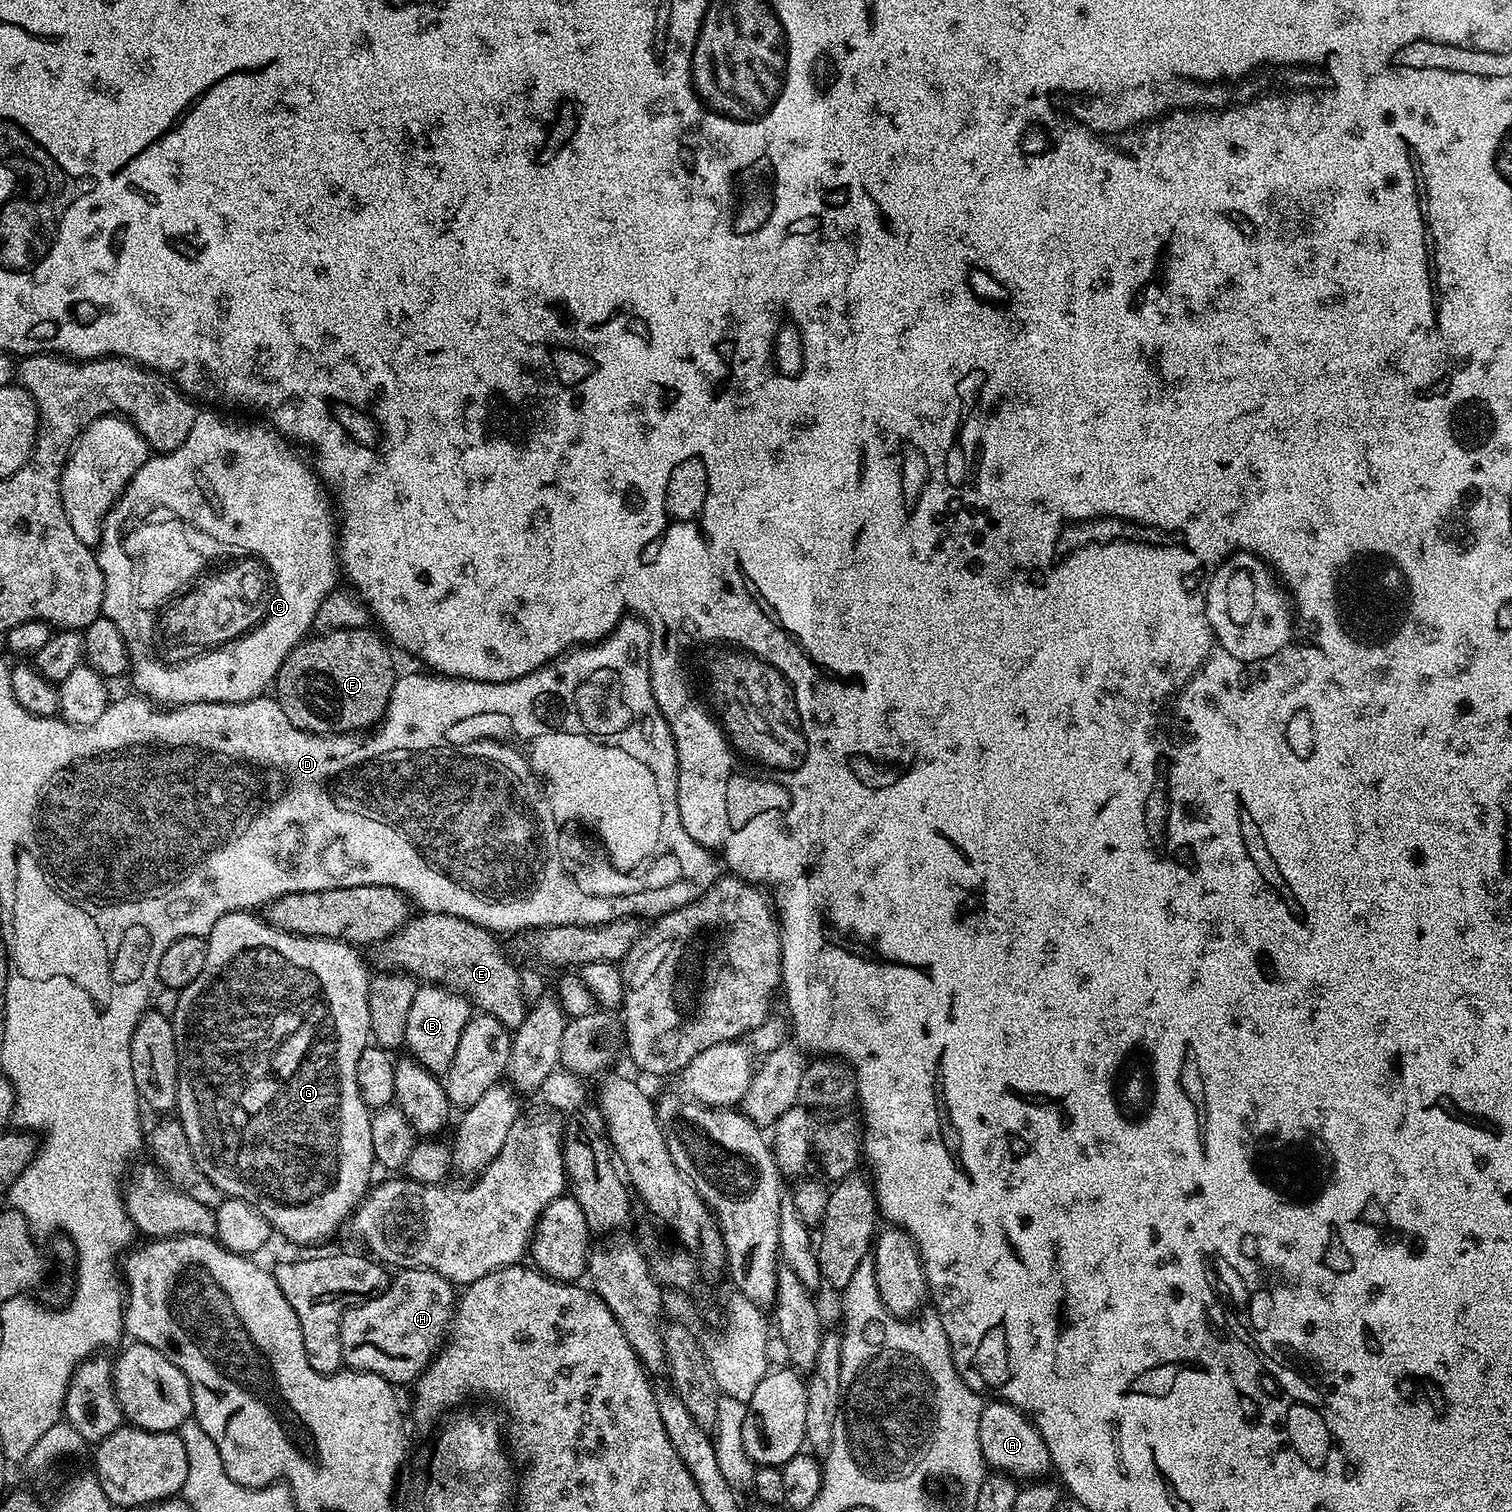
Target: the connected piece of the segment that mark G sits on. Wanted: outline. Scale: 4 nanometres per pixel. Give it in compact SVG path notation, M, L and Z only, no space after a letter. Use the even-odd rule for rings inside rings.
M245 910L225 912L222 918L218 918L206 937L208 949L202 974L198 974L190 986L179 989L178 1006L170 1018L180 1059L175 1111L180 1125L186 1130L186 1142L190 1142L190 1150L194 1150L198 1168L202 1174L206 1174L206 1178L210 1178L210 1182L214 1182L214 1186L218 1186L218 1190L224 1192L225 1197L241 1200L257 1208L269 1225L275 1231L277 1228L286 1239L296 1244L316 1244L319 1240L330 1239L343 1224L345 1227L346 1221L368 1195L373 1183L372 1168L376 1155L370 1142L372 1117L370 1109L358 1094L356 1081L358 1054L369 1047L372 1030L368 1005L370 971L360 957L359 947L347 944L344 940L296 936L268 923L263 915L255 915L258 915L255 911Z

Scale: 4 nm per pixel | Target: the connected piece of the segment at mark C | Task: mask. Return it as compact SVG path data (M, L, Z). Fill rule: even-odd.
M201 411L201 412L200 412L200 413L199 413L199 415L197 415L197 417L196 417L196 421L195 421L195 422L194 422L194 426L193 426L193 427L192 427L192 429L191 429L191 430L190 430L190 438L186 438L186 442L182 442L182 446L178 446L178 450L174 450L174 451L173 451L173 452L165 452L165 453L163 453L163 454L152 454L152 455L149 455L149 458L148 458L148 461L147 461L147 462L145 462L145 464L144 464L144 465L142 465L142 466L141 466L141 468L140 468L140 469L138 469L138 470L137 470L137 472L136 472L136 473L135 473L135 474L134 474L134 476L133 476L133 478L132 478L132 481L130 481L130 482L129 482L129 484L128 484L128 487L127 487L127 488L126 488L126 489L125 489L125 491L124 491L124 492L123 492L123 493L121 493L121 495L120 495L120 499L119 499L119 500L117 500L117 501L116 501L116 503L115 503L115 504L114 504L114 505L113 505L113 507L112 507L112 508L111 508L111 509L110 509L110 510L109 510L109 512L108 512L108 514L107 514L107 516L106 516L106 517L105 517L105 519L104 519L104 524L103 524L103 528L102 528L102 529L101 529L101 531L100 531L100 541L99 541L99 545L98 545L98 551L97 551L97 552L96 552L96 560L97 560L97 561L98 561L98 562L99 562L99 563L100 563L100 569L101 569L101 570L102 570L102 574L103 574L103 575L104 575L104 608L105 608L105 609L106 609L106 615L108 615L108 617L109 617L109 618L111 618L111 619L112 619L112 621L113 621L113 622L114 622L114 626L118 626L118 630L119 630L119 631L120 631L120 633L121 633L121 634L122 634L122 638L123 638L123 639L124 639L124 642L125 642L125 644L127 644L127 645L128 645L128 655L129 655L129 659L130 659L130 668L131 668L131 671L132 671L132 672L133 672L133 673L134 673L134 672L135 672L135 671L136 671L136 672L137 672L137 676L136 676L136 688L135 688L135 691L136 691L136 692L137 692L137 693L139 693L139 695L141 695L141 696L143 696L143 697L145 697L145 698L147 698L147 699L149 699L149 700L151 700L151 701L153 701L153 702L155 702L155 703L156 703L156 704L157 704L157 705L160 705L160 706L175 706L175 705L177 705L177 704L205 704L205 703L206 703L206 702L218 702L218 703L219 703L219 704L244 704L244 703L246 703L246 702L247 702L247 701L248 701L248 700L253 700L253 699L254 699L254 698L255 698L255 697L256 697L256 696L262 696L262 695L265 695L265 693L267 693L267 692L268 692L268 691L269 691L269 688L270 688L270 685L271 685L271 684L272 684L272 683L273 683L273 681L275 681L275 678L276 678L276 675L277 675L277 674L278 674L278 670L279 670L279 669L280 669L280 667L281 667L281 666L282 666L282 662L286 662L286 658L287 658L287 657L288 657L288 655L290 655L290 653L291 653L291 652L292 652L292 651L294 651L294 649L296 649L296 647L298 647L298 646L299 646L299 644L300 644L300 641L301 641L301 640L303 640L303 639L305 639L305 637L307 637L307 636L308 636L308 635L309 635L309 633L311 633L311 632L312 632L312 623L313 623L313 622L314 622L314 614L318 614L318 606L322 606L322 602L323 602L323 601L324 601L324 599L326 599L326 597L328 597L328 596L329 596L329 595L330 595L330 593L331 593L331 592L333 592L333 591L334 591L334 589L335 589L335 588L336 588L336 587L337 587L337 584L336 584L336 576L337 576L337 580L338 580L338 528L337 528L337 525L336 525L336 524L335 524L335 523L334 523L334 504L333 504L333 501L332 501L332 500L331 500L331 499L330 499L330 492L329 492L329 489L328 489L328 488L327 488L327 487L325 487L325 485L324 485L324 484L323 484L323 483L322 483L322 481L321 481L321 479L320 479L320 477L319 477L319 475L318 475L318 473L317 473L317 471L316 471L316 469L315 469L315 467L313 467L313 465L312 465L312 464L311 464L311 463L309 463L309 461L308 461L308 464L307 464L307 462L306 462L306 461L304 461L304 460L303 460L303 458L302 458L302 457L300 457L300 456L299 456L299 454L298 454L298 453L296 453L296 452L295 452L295 450L296 450L296 451L297 451L297 449L296 449L296 448L295 448L295 447L293 447L293 445L292 445L292 444L291 444L291 443L289 443L289 441L288 441L288 440L287 440L287 439L285 439L285 437L283 437L283 436L281 436L281 435L280 435L280 433L279 433L279 432L277 432L277 431L276 431L276 429L275 429L275 428L273 428L273 427L271 427L271 426L269 426L269 425L268 425L268 424L267 424L267 423L264 423L264 422L261 422L261 424L235 424L235 422L234 422L234 421L232 421L232 420L223 420L223 418L222 418L222 417L220 417L220 416L215 416L215 414L214 414L214 413L212 413L212 412L204 412L204 411ZM168 460L172 460L172 464L176 464L176 462L178 462L178 464L182 464L182 466L184 466L184 480L176 480L176 472L168 472L168 480L160 480L160 472L152 472L152 468L164 468L164 472L166 472L166 466L168 466ZM199 580L200 580L200 605L198 605L198 606L197 606L197 608L196 608L196 600L195 600L195 598L194 598L194 597L192 597L192 596L180 596L180 597L178 597L178 598L177 598L177 600L176 600L176 601L174 601L174 602L173 602L173 604L170 604L170 602L168 602L168 600L167 600L167 598L166 598L166 597L164 597L164 592L168 592L168 591L170 591L170 590L171 590L171 588L184 588L184 587L186 587L186 586L187 586L187 584L196 584L196 583L198 583L198 582L199 582ZM169 604L170 604L170 610L169 610L169 611L168 611L168 632L172 632L172 636L176 636L176 648L180 648L180 652L197 652L197 653L198 653L198 655L196 655L196 657L194 657L194 660L193 660L193 661L191 661L191 662L186 662L186 664L185 664L185 665L181 665L181 668L162 668L162 666L156 666L156 665L155 665L155 664L154 664L154 662L150 662L150 658L149 658L149 657L148 657L148 649L149 649L149 648L148 648L148 646L147 646L147 642L148 642L148 641L149 641L149 639L150 639L150 638L151 638L151 637L152 637L152 632L156 632L156 620L155 620L155 616L156 616L156 615L157 615L157 614L158 614L158 610L162 610L162 609L163 609L163 608L168 608L168 607L169 607Z

